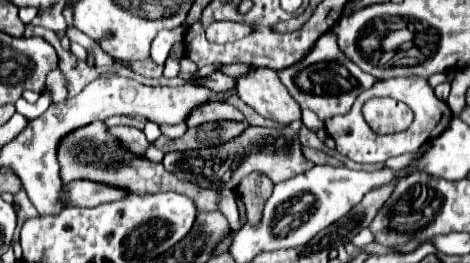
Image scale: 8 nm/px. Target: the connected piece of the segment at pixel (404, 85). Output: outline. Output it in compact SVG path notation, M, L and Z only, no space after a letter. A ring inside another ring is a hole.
M412 75L412 77L396 77L396 79L376 81L376 85L372 85L370 89L366 89L358 95L350 113L340 115L340 117L330 117L328 121L324 121L324 127L326 127L328 135L336 141L336 151L340 155L344 155L344 157L348 157L356 163L374 165L374 163L384 163L388 157L398 157L398 155L404 155L404 153L418 151L424 143L436 139L440 133L444 133L444 129L448 129L452 117L454 115L448 109L448 105L434 95L434 89L430 87L428 79ZM372 97L392 97L392 99L398 99L402 103L408 103L408 107L414 111L414 123L402 133L376 135L370 129L370 125L366 125L366 121L362 117L362 105Z

